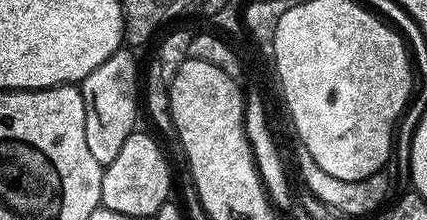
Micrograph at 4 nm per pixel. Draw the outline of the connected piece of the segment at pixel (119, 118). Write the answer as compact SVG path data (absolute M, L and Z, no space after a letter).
M126 47L119 49L80 82L86 104L84 135L88 139L88 151L92 151L96 163L103 167L110 165L112 159L120 155L124 139L135 132L138 109L140 113L140 69L138 73L138 65L129 51Z

